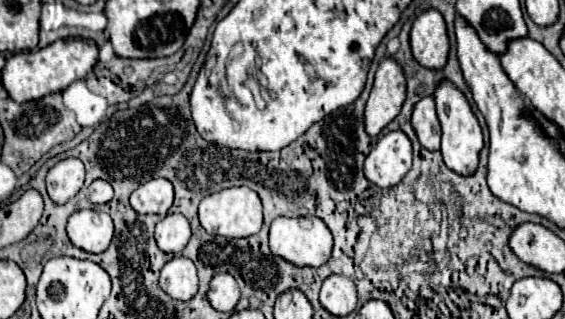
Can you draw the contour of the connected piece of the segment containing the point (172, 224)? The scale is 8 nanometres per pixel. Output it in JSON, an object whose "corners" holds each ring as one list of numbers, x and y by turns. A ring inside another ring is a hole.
{"corners":[[168,214,156,224,156,244,166,254,180,254,190,240,190,224,182,214]]}

